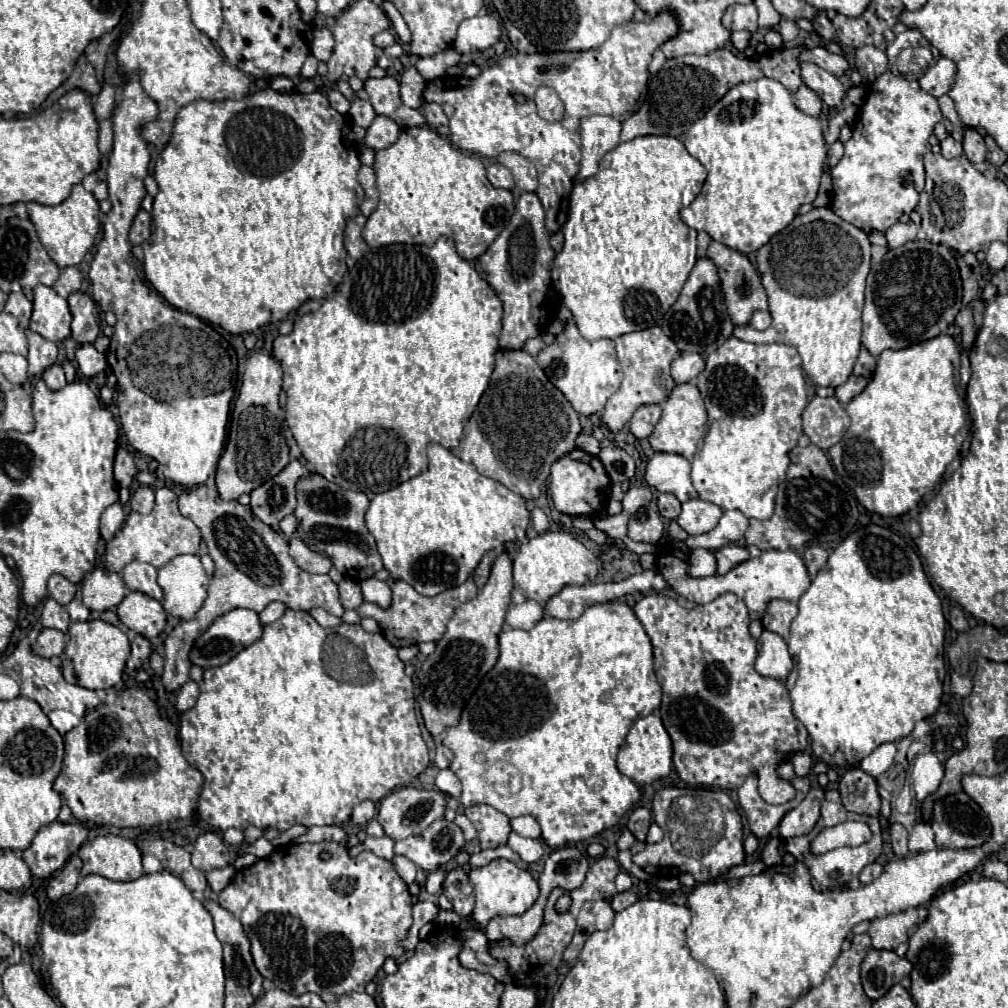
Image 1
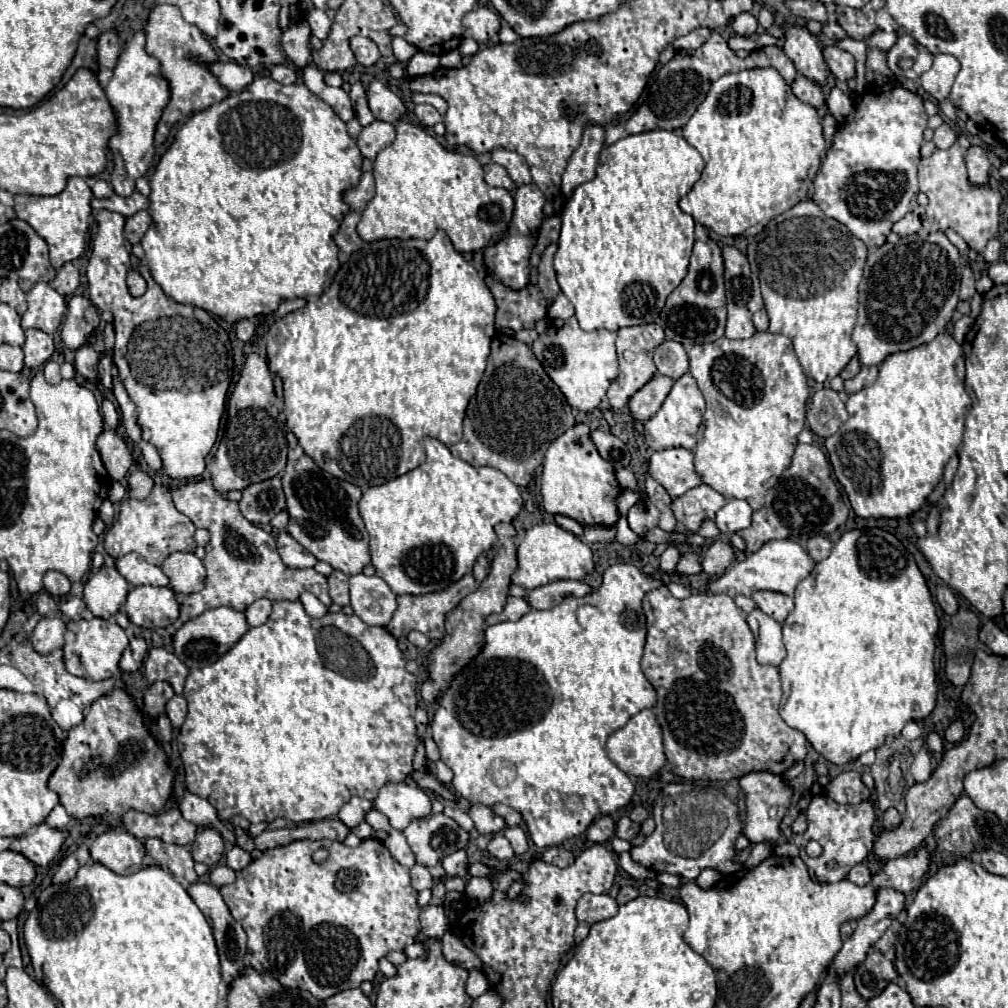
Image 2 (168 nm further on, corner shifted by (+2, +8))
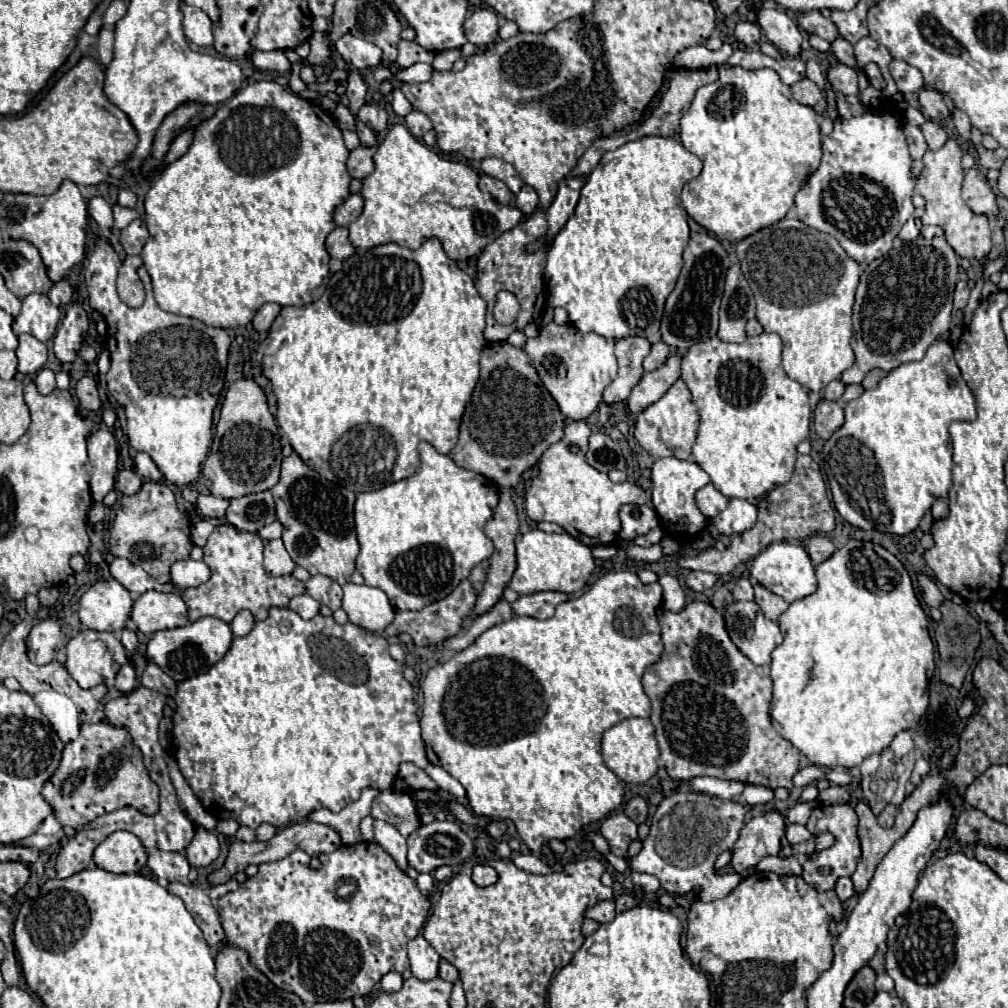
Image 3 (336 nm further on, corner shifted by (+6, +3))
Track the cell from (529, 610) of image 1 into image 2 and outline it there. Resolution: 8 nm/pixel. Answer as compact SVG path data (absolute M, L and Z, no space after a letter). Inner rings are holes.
M507 597L507 605L501 613L489 615L485 619L485 625L495 625L501 621L517 621L521 619L521 615L525 615L525 611L529 611L529 605L525 599L517 599L517 597Z

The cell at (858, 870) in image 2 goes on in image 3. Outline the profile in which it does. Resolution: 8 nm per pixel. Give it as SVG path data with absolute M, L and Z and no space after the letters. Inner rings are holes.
M843 876L841 880L837 880L835 892L837 892L837 896L839 896L841 900L847 900L847 898L851 898L851 896L855 894L855 888L853 888L853 880L851 880L851 878L847 878L847 876Z

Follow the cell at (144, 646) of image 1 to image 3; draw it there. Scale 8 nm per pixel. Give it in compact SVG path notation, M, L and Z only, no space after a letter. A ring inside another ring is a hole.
M125 664L119 672L117 672L117 682L115 682L115 688L119 692L131 692L137 684L137 674L135 674L135 668L133 664Z

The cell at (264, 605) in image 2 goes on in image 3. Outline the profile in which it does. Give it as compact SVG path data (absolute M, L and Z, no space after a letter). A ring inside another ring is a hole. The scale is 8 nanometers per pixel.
M241 610L241 612L233 618L233 622L231 622L231 630L233 630L235 636L247 636L247 634L253 630L253 624L255 624L253 614Z

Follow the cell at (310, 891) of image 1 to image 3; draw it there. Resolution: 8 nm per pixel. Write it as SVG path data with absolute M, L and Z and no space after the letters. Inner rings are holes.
M359 842L359 844L353 844L353 846L341 846L335 852L319 854L319 860L321 860L323 868L321 870L311 870L309 868L309 854L303 852L303 850L295 850L289 856L285 856L283 860L265 862L265 864L259 866L259 872L255 876L247 878L237 890L233 890L233 892L225 894L223 898L219 898L219 904L217 904L219 906L219 918L221 918L221 924L223 924L225 932L227 932L229 944L235 946L235 948L245 950L249 954L251 964L257 970L261 970L277 988L281 988L285 992L297 994L305 1004L347 1000L347 998L353 998L355 994L365 996L365 994L369 994L375 988L375 984L381 980L381 976L387 974L389 970L403 972L409 966L407 942L413 940L419 934L419 928L423 928L427 912L431 908L429 898L421 896L421 892L417 888L417 882L411 880L403 870L399 870L395 860L375 842Z

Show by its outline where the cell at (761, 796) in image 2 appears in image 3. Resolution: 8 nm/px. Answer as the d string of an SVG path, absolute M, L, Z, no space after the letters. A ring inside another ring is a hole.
M771 810L765 816L751 818L733 846L731 866L741 876L755 872L755 866L765 856L775 856L781 850L781 836L785 832L785 820L779 812Z

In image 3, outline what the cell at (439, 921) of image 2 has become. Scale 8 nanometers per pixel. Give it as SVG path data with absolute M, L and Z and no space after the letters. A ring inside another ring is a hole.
M423 934L409 942L409 962L413 976L419 980L431 980L439 972L439 956Z

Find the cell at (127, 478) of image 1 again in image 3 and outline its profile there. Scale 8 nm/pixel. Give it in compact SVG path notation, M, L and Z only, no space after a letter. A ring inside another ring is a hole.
M105 428L95 430L87 440L89 462L93 466L91 476L91 496L95 502L101 502L109 490L115 486L117 478L117 464L119 464L119 450L113 434Z

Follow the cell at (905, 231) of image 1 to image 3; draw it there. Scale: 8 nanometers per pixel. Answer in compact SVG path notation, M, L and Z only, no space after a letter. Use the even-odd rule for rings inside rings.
M909 218L901 228L898 237L905 243L912 242L921 233L922 222L920 219Z

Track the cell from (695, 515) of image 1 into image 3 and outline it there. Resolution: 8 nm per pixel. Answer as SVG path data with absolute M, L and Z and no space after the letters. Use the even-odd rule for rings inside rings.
M707 484L705 488L701 488L697 492L695 500L697 500L697 506L705 518L713 518L719 512L723 512L727 508L727 502L729 502L729 498L725 498L719 490L715 490L713 484Z

